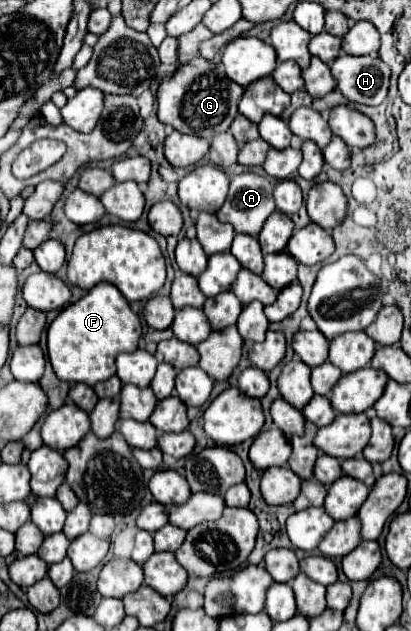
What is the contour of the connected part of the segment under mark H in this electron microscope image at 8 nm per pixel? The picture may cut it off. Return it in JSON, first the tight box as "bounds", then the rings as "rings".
{"bounds":[331,55,391,105],"rings":[[[339,55],[331,63],[331,73],[337,79],[337,89],[353,103],[363,103],[363,105],[379,105],[387,97],[389,89],[389,75],[391,69],[379,59],[371,55],[363,57],[353,57],[353,55]]]}

